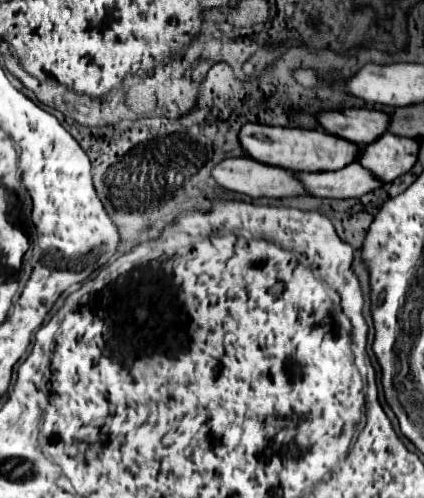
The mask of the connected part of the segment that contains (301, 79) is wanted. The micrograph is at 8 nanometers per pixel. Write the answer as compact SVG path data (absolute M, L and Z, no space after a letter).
M295 70L295 78L305 88L317 86L317 78L315 78L315 72L313 70Z

